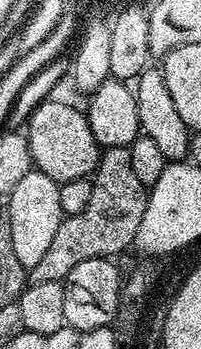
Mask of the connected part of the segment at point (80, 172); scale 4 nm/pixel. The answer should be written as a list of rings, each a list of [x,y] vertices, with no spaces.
[[[53,101],[39,103],[29,116],[27,137],[34,167],[51,176],[51,180],[59,184],[89,178],[101,159],[102,147],[98,146],[91,132],[86,111],[76,110],[69,102]]]

